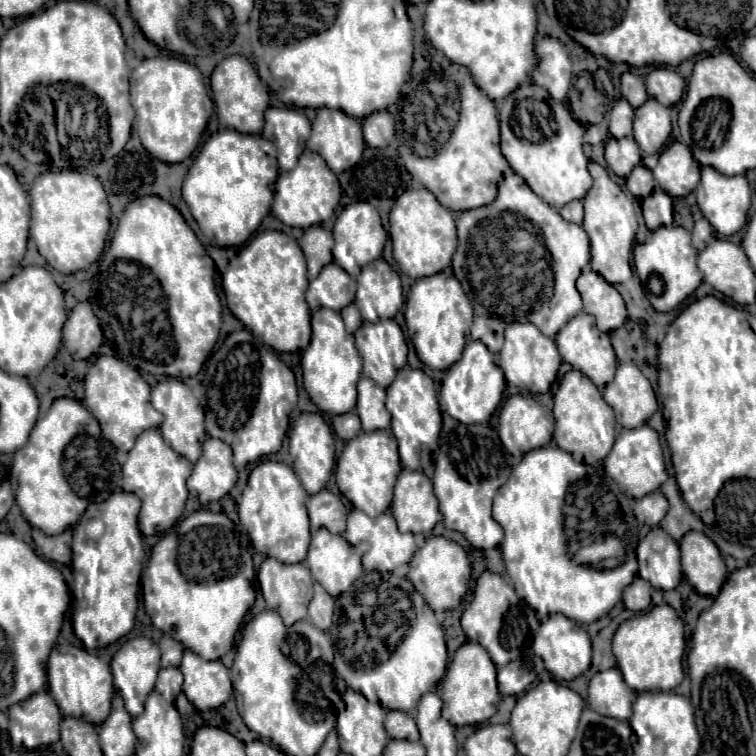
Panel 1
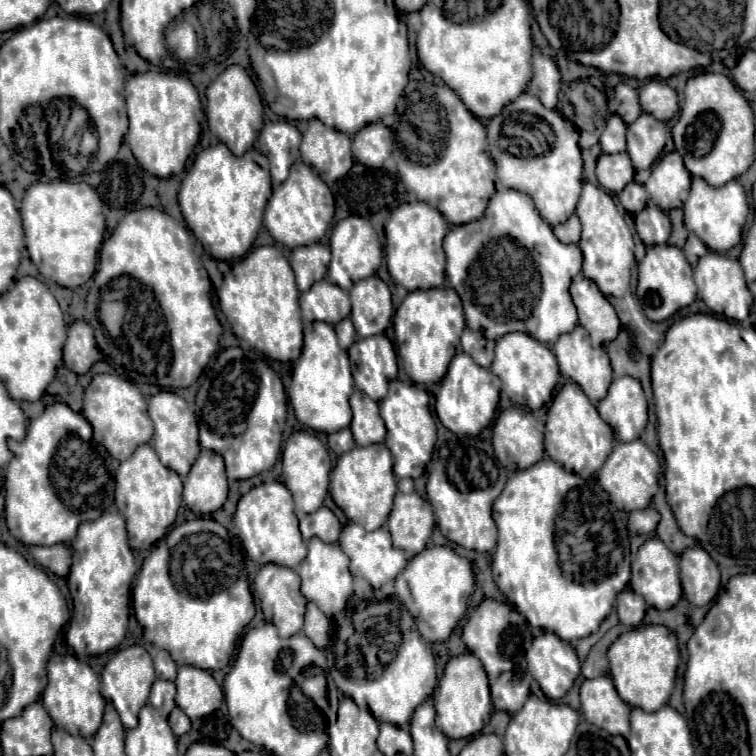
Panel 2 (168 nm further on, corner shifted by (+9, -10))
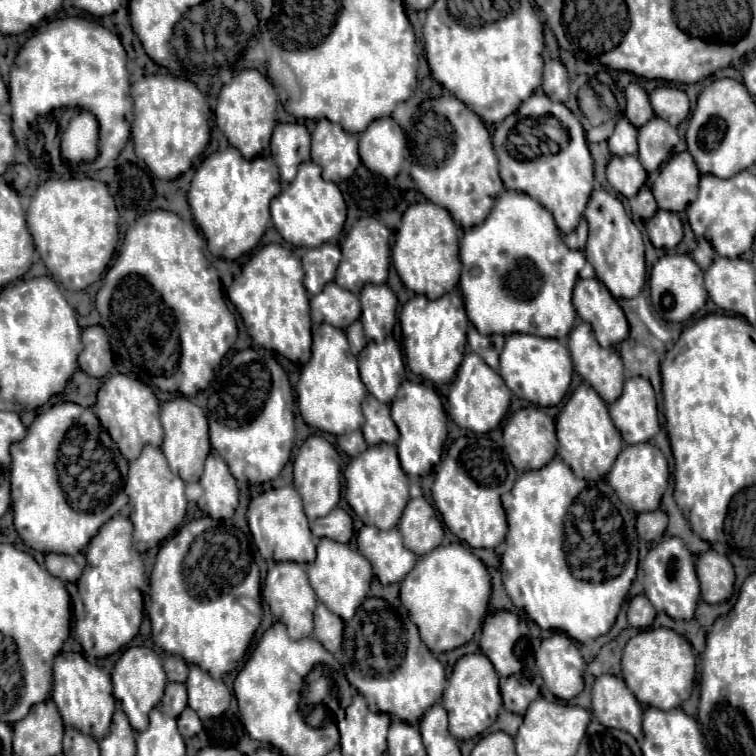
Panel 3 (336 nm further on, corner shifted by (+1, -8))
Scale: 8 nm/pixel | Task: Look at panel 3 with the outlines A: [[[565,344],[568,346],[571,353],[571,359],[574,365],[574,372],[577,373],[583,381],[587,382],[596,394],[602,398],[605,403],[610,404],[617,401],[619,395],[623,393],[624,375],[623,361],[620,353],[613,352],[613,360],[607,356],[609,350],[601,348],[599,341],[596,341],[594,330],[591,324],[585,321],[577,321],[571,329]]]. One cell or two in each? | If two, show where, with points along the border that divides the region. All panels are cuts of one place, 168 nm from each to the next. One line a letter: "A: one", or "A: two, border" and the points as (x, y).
A: one

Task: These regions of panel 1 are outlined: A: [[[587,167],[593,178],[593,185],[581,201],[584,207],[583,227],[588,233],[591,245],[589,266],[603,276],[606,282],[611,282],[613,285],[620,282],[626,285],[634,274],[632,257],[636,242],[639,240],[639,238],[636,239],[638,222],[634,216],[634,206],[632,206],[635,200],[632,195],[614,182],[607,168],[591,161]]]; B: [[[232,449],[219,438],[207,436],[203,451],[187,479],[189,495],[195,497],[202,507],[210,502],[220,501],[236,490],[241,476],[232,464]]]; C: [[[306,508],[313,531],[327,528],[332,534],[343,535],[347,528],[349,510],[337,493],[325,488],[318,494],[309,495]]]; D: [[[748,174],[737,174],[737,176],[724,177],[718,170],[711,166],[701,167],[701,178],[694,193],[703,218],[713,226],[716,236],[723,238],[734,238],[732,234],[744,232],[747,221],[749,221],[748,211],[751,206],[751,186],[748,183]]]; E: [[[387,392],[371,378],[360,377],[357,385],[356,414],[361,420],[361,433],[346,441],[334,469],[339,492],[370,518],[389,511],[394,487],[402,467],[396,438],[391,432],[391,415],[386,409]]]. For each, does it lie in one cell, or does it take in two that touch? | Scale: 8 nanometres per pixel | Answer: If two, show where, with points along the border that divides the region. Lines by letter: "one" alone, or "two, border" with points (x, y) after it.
A: one
B: one
C: one
D: one
E: two, border (389, 428), (375, 429), (361, 431)

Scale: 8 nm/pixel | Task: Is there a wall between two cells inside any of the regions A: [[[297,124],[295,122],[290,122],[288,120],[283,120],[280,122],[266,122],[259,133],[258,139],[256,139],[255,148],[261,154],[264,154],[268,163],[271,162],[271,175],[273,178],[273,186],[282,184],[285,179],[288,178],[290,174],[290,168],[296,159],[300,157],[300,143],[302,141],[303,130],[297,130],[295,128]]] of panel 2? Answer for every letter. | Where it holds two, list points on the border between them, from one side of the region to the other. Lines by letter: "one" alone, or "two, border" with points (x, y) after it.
A: one

